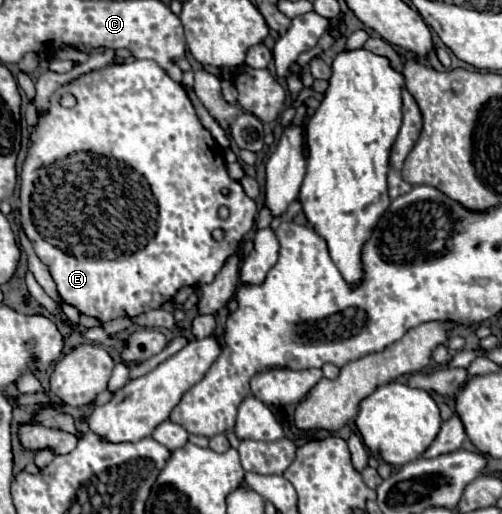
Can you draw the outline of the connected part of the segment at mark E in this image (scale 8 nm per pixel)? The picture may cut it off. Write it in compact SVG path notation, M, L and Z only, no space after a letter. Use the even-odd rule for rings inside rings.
M135 60L129 64L111 64L111 66L105 66L101 70L93 70L89 74L61 86L51 96L49 112L37 120L37 126L35 126L35 132L31 134L31 140L33 140L33 144L31 144L29 154L25 158L23 172L21 172L21 186L19 186L23 230L25 230L27 238L31 240L35 254L41 258L41 262L45 262L49 266L49 272L57 284L57 292L59 292L61 300L69 306L75 306L81 314L97 318L99 322L109 322L109 320L123 318L123 316L135 318L143 312L161 308L183 286L203 286L203 284L213 282L217 272L221 270L223 262L233 252L237 252L239 242L255 224L255 216L257 216L255 202L245 196L239 182L229 178L221 150L219 150L217 142L213 140L213 136L203 128L201 120L197 118L195 108L193 108L191 100L187 98L187 92L181 88L179 82L171 80L167 76L167 72L157 62ZM65 94L71 94L77 100L77 104L73 108L61 106L61 98ZM221 188L227 188L229 194L223 196ZM219 206L227 206L231 210L229 220L221 220L217 216ZM217 228L221 228L225 232L223 240L219 240L219 242L213 238L213 230L217 230Z

